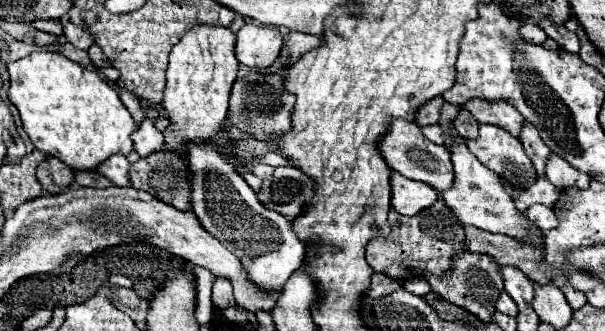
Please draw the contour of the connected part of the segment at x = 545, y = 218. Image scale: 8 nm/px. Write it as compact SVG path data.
M532 205L528 211L526 211L526 217L542 231L550 231L558 225L558 219L554 215L554 211L546 205Z

